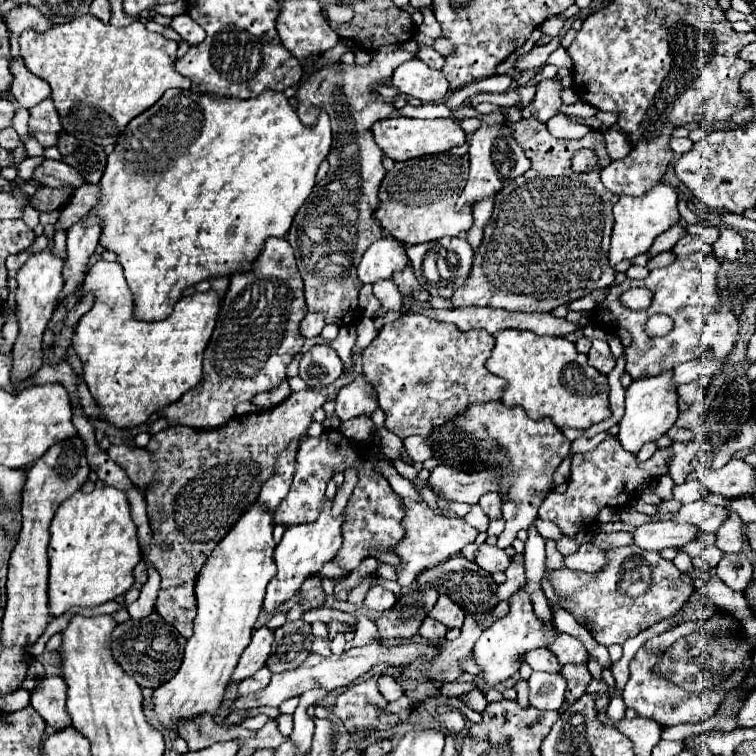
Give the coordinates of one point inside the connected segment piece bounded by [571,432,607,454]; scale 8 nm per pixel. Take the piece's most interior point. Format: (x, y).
(583, 444)

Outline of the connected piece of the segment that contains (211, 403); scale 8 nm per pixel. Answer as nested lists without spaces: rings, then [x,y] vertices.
[[[273,236],[267,238],[261,254],[249,264],[249,270],[241,270],[235,272],[235,276],[231,276],[231,286],[263,286],[263,288],[261,294],[257,292],[257,296],[249,296],[249,300],[245,300],[243,296],[241,300],[239,298],[233,300],[237,304],[231,304],[231,310],[229,306],[223,306],[227,310],[217,322],[203,354],[203,380],[193,390],[185,392],[177,402],[159,408],[159,414],[173,426],[183,424],[197,430],[213,430],[225,426],[235,416],[237,404],[253,400],[261,392],[271,392],[287,378],[285,370],[289,362],[295,358],[295,354],[301,352],[301,346],[305,344],[305,338],[299,334],[299,324],[307,312],[303,296],[303,280],[297,270],[293,248],[285,238],[273,238]]]

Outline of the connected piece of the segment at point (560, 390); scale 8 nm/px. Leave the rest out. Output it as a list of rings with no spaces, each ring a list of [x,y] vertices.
[[[501,330],[495,332],[493,338],[495,338],[495,348],[491,350],[491,356],[487,358],[485,366],[495,376],[507,380],[501,398],[503,404],[521,406],[527,412],[527,416],[533,420],[541,420],[543,416],[549,416],[557,428],[587,430],[589,426],[599,424],[611,416],[609,398],[607,398],[609,396],[607,378],[587,364],[587,356],[579,354],[573,342],[567,342],[559,336],[537,336],[525,330]]]

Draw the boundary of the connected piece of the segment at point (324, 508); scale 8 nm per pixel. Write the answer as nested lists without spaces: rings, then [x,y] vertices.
[[[323,498],[323,504],[319,508],[319,518],[309,524],[299,524],[293,528],[287,528],[283,534],[283,540],[275,548],[275,564],[277,564],[277,574],[271,578],[267,586],[267,596],[265,596],[265,608],[267,612],[273,612],[281,602],[289,600],[305,582],[305,578],[313,572],[317,572],[325,562],[329,562],[335,552],[341,548],[343,534],[341,526],[345,522],[345,514],[333,516],[331,514],[333,500]]]

